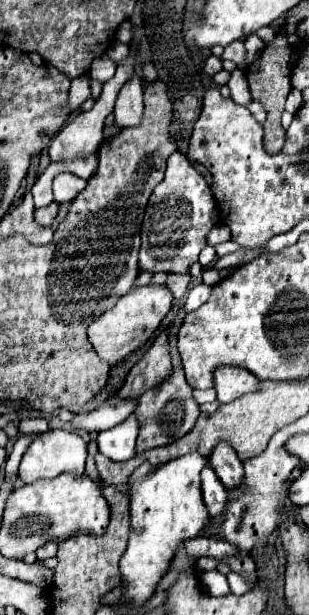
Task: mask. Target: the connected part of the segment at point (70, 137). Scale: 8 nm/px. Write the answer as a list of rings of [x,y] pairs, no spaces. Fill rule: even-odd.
[[[131,48],[131,54],[129,58],[117,66],[117,72],[115,76],[103,84],[103,92],[99,96],[99,100],[95,102],[95,106],[89,110],[89,112],[79,112],[77,116],[73,116],[73,120],[69,120],[69,124],[65,124],[59,134],[53,138],[51,146],[49,146],[49,158],[51,162],[63,162],[63,160],[75,160],[75,158],[85,158],[85,156],[91,156],[99,150],[101,142],[103,142],[103,122],[105,118],[113,112],[113,104],[115,104],[115,98],[117,98],[117,92],[121,90],[121,86],[133,76],[135,72],[135,64],[137,64],[137,50]]]

